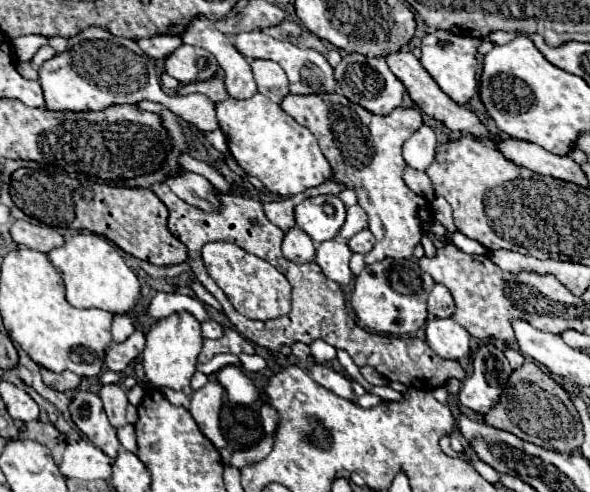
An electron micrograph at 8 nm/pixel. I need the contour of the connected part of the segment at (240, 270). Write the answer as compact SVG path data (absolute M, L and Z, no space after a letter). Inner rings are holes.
M226 241L206 243L202 247L202 259L204 259L204 265L208 267L208 271L212 271L212 279L226 291L226 295L228 295L230 303L234 305L234 309L238 309L240 313L248 315L250 319L276 319L276 317L286 315L290 311L290 283L268 261L244 251L242 247L238 247L234 243L226 243Z

